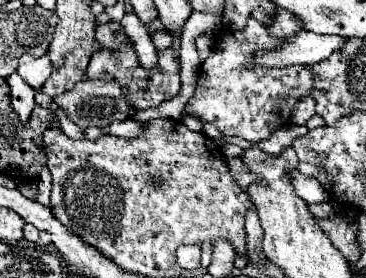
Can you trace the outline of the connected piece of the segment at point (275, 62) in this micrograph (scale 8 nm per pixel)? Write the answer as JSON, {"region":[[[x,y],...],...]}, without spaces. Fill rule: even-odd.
{"region":[[[298,32],[298,36],[290,38],[290,44],[284,44],[278,52],[264,52],[256,56],[256,62],[282,68],[290,64],[318,64],[326,60],[332,52],[342,50],[346,44],[344,36],[326,36],[314,32]]]}

